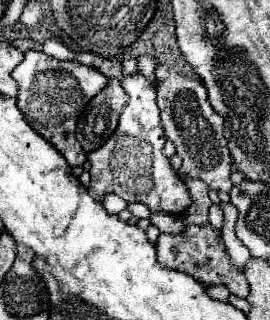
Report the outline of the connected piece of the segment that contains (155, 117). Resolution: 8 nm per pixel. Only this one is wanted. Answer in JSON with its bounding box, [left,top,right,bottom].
[87,70,191,214]

